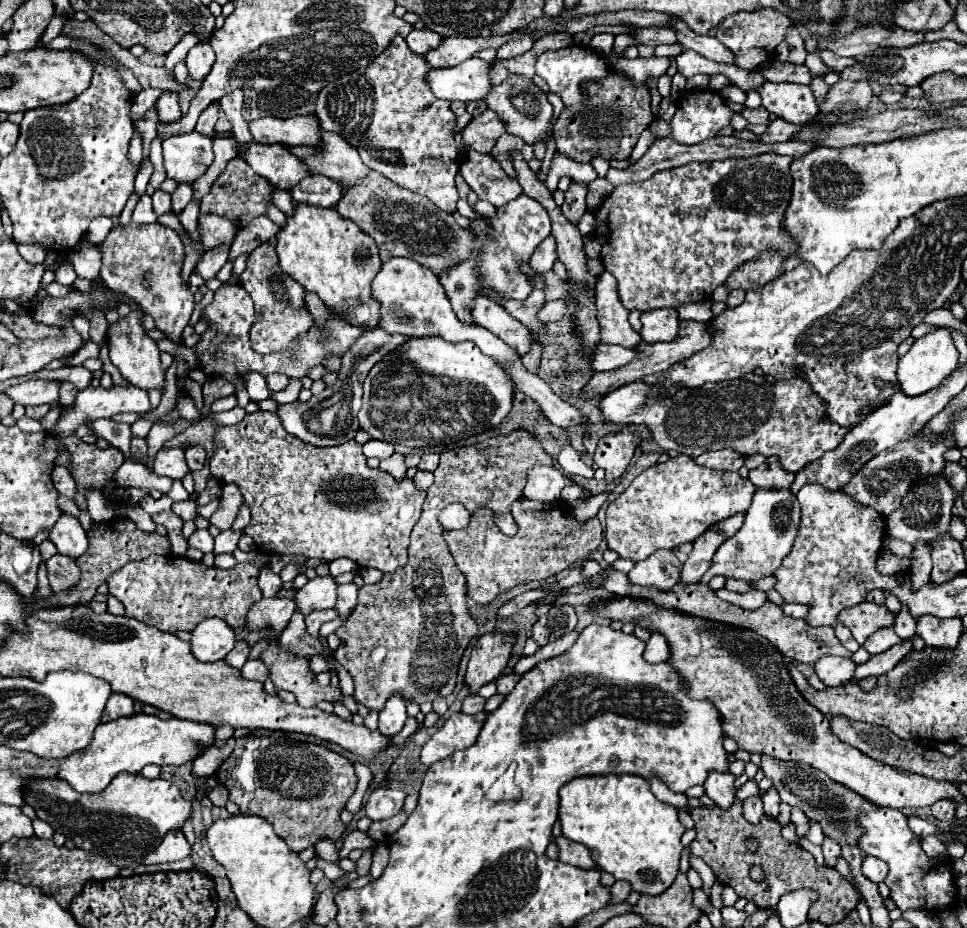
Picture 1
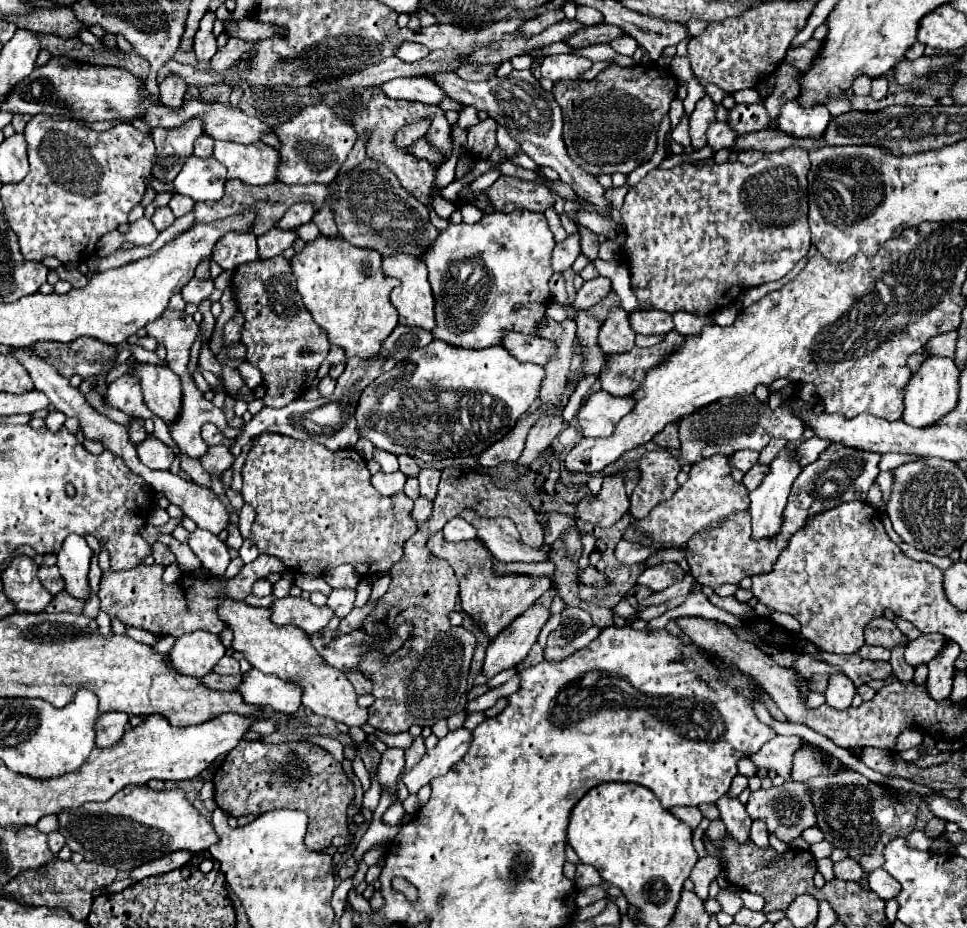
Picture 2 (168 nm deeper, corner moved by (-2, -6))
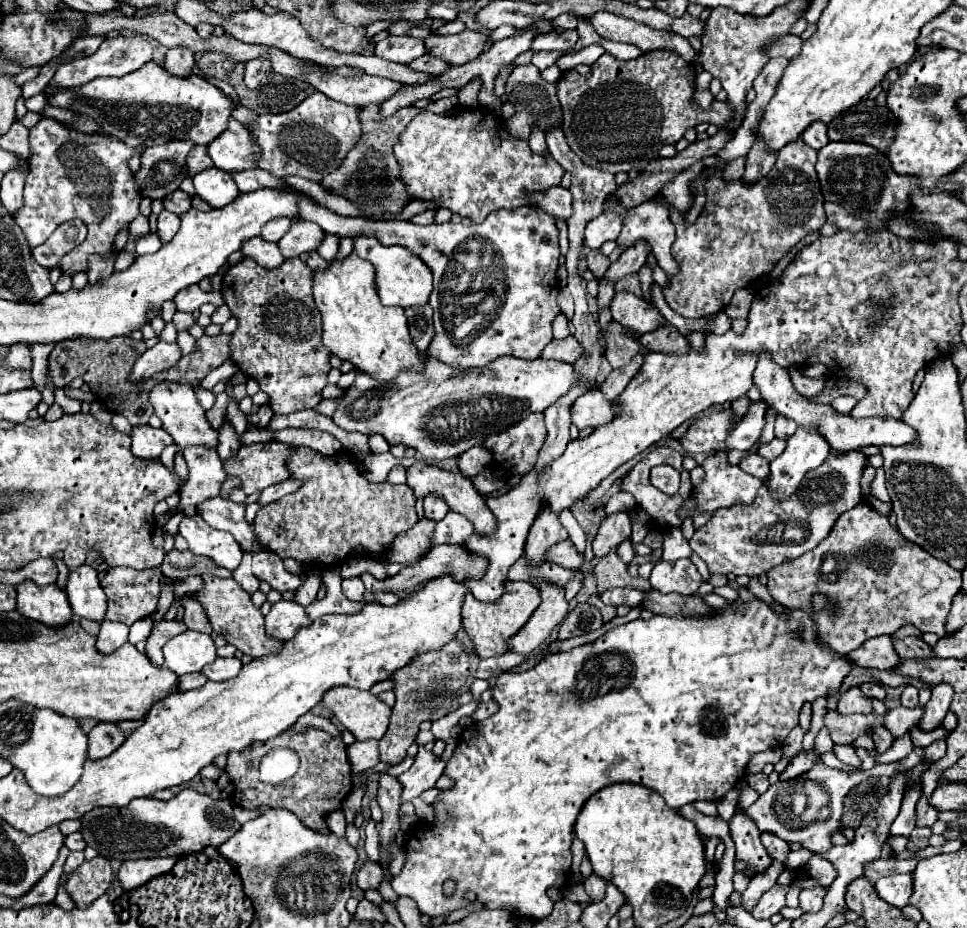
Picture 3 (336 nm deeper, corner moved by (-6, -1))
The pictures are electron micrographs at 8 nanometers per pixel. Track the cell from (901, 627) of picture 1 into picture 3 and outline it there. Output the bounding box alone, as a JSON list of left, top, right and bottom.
[901,685,919,707]

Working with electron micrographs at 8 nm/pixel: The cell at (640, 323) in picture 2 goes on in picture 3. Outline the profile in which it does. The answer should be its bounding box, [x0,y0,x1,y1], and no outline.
[611,291,667,333]

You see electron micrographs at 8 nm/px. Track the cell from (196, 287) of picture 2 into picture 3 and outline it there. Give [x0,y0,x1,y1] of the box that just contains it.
[175,285,224,311]

